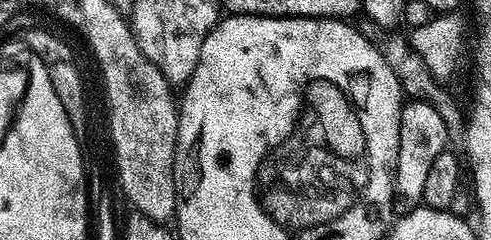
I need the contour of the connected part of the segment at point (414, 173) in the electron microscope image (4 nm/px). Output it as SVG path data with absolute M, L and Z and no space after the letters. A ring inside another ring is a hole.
M421 100L407 101L400 112L400 148L394 169L395 211L405 212L422 205L428 171L436 156L440 156L440 152L447 146L445 124L436 107Z

